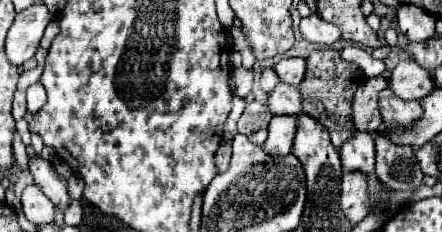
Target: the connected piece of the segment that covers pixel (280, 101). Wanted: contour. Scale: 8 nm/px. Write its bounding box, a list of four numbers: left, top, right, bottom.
[268,82,302,116]

